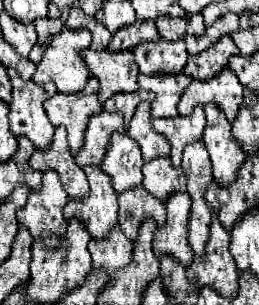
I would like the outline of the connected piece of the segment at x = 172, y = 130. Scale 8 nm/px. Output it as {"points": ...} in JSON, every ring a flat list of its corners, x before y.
{"points":[[196,105,192,115,176,115,176,117,156,117,152,119,152,127,166,135,172,151,170,151,170,159,174,165,180,165,182,161,182,149,184,143,188,143,188,139,196,139,202,135,204,127,206,127,206,117,204,117,204,109,202,105]]}

